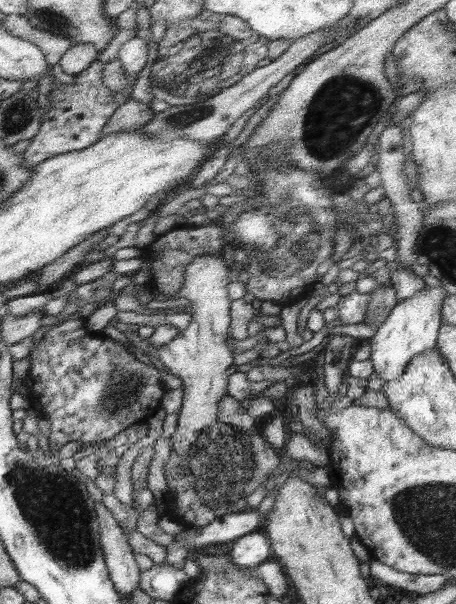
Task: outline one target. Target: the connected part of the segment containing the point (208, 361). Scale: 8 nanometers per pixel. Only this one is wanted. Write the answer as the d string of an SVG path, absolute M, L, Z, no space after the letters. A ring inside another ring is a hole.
M200 255L189 263L183 288L172 298L183 297L191 301L192 305L186 310L192 316L192 321L168 344L152 347L146 338L138 336L137 331L125 333L132 345L144 350L156 364L183 381L184 398L178 412L177 428L169 439L171 449L178 455L187 455L205 429L219 420L221 400L228 395L228 377L237 371L234 369L232 351L226 347L230 327L229 271L220 255Z

